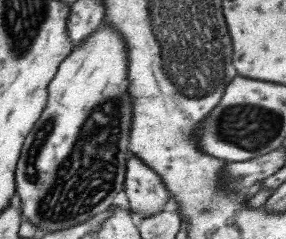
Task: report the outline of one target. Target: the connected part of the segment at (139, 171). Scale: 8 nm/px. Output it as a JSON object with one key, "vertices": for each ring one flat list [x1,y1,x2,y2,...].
{"vertices":[[135,154,128,159,126,172,125,193,137,219,165,211,171,196,162,175]]}

